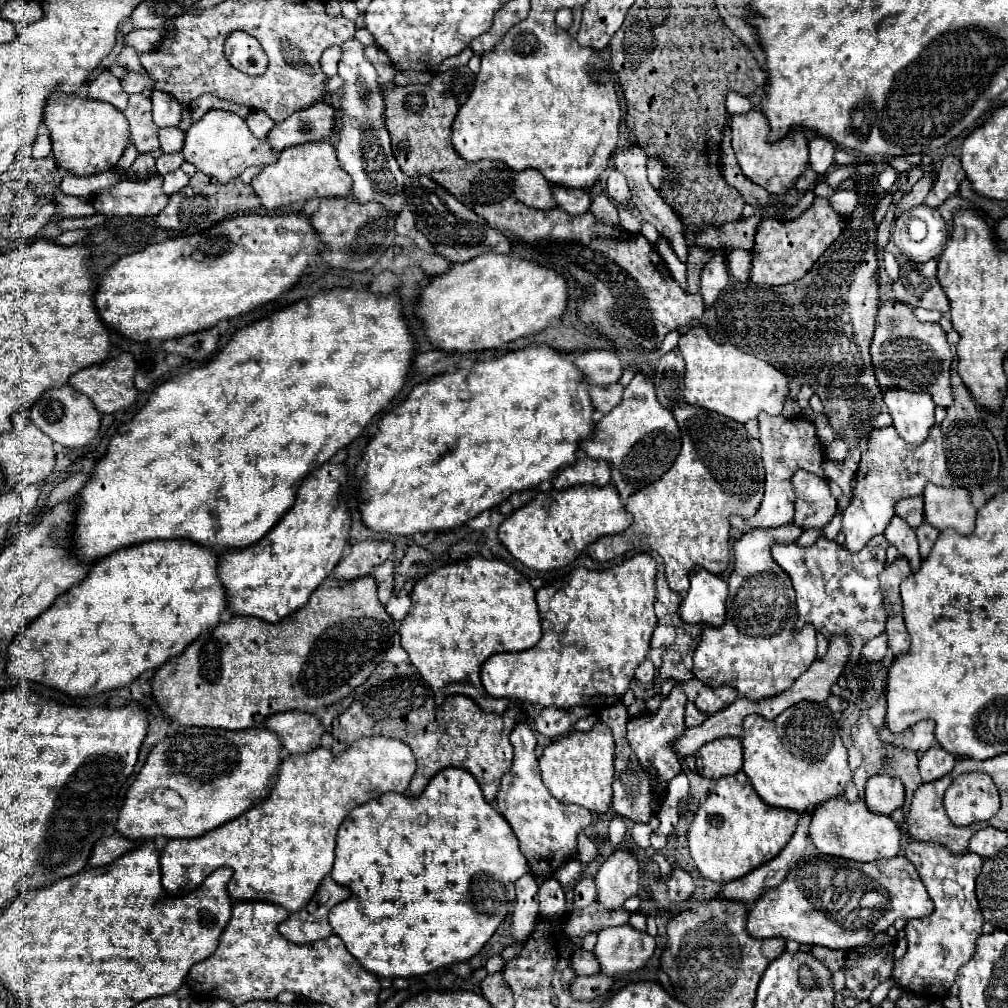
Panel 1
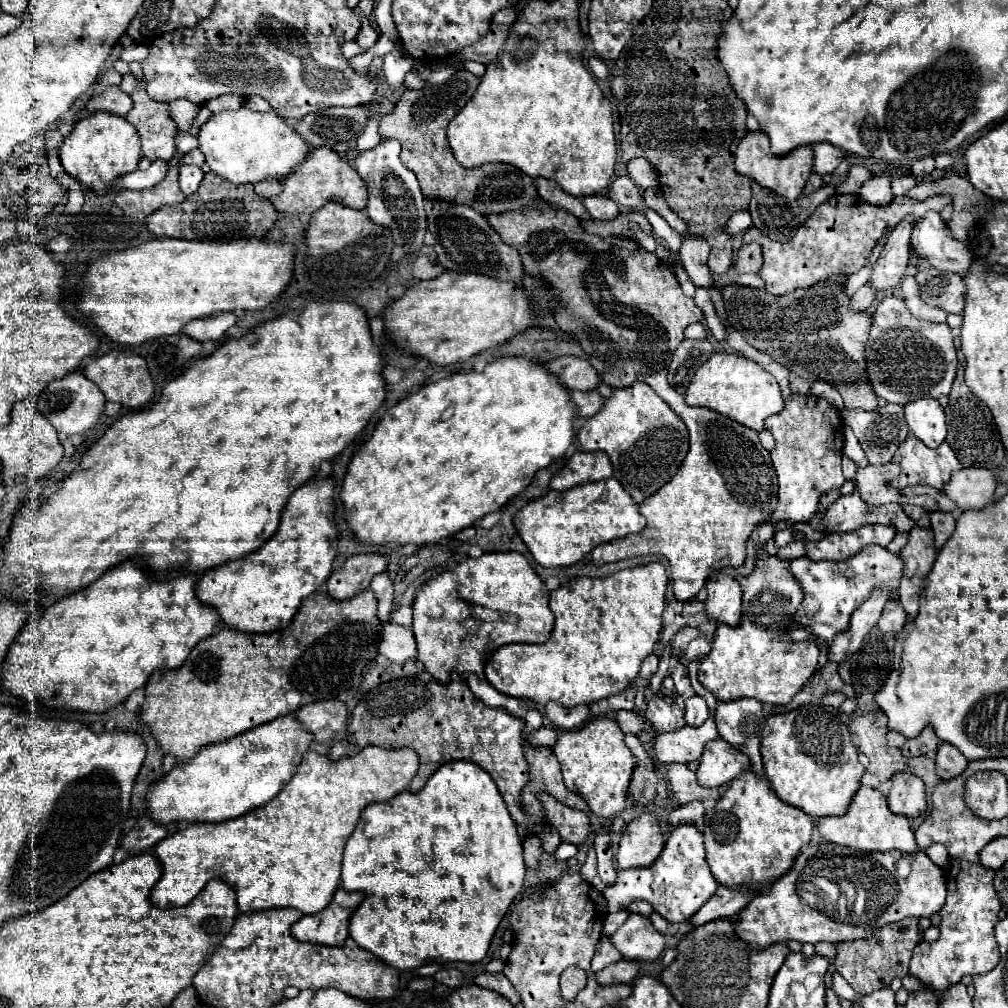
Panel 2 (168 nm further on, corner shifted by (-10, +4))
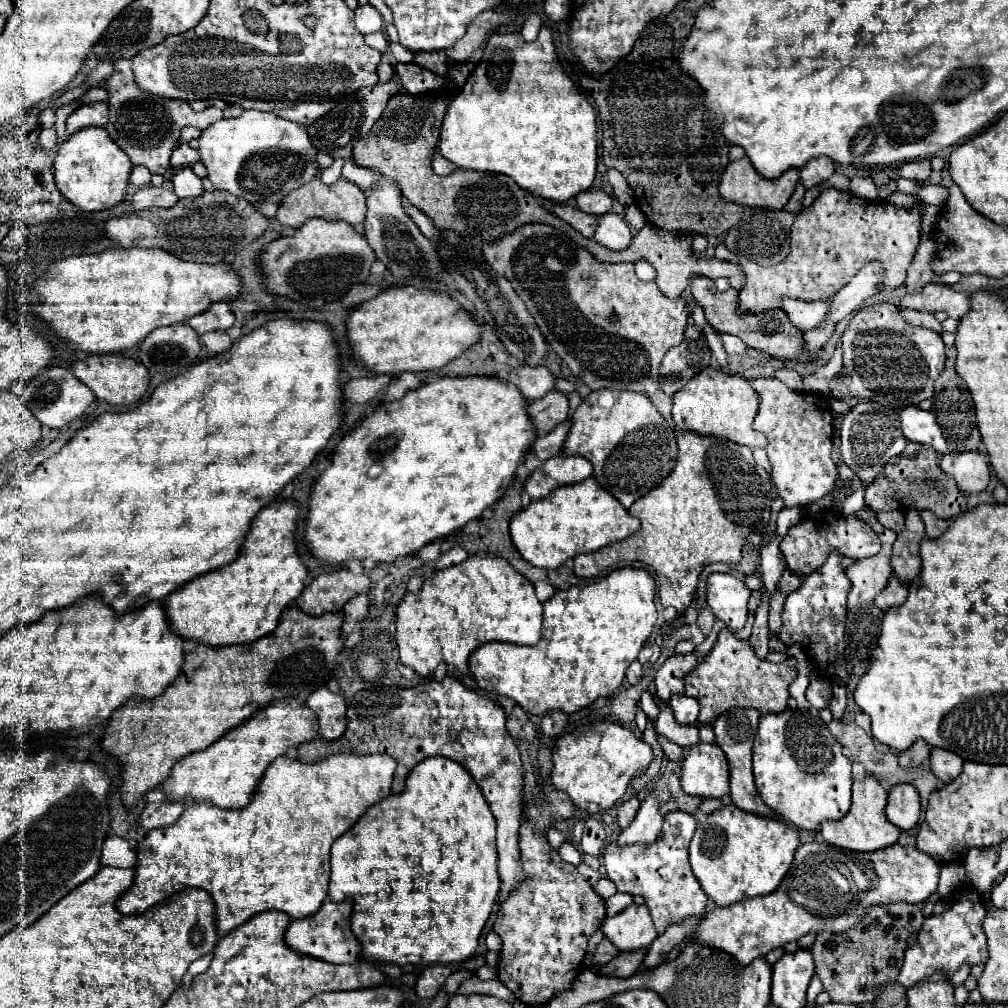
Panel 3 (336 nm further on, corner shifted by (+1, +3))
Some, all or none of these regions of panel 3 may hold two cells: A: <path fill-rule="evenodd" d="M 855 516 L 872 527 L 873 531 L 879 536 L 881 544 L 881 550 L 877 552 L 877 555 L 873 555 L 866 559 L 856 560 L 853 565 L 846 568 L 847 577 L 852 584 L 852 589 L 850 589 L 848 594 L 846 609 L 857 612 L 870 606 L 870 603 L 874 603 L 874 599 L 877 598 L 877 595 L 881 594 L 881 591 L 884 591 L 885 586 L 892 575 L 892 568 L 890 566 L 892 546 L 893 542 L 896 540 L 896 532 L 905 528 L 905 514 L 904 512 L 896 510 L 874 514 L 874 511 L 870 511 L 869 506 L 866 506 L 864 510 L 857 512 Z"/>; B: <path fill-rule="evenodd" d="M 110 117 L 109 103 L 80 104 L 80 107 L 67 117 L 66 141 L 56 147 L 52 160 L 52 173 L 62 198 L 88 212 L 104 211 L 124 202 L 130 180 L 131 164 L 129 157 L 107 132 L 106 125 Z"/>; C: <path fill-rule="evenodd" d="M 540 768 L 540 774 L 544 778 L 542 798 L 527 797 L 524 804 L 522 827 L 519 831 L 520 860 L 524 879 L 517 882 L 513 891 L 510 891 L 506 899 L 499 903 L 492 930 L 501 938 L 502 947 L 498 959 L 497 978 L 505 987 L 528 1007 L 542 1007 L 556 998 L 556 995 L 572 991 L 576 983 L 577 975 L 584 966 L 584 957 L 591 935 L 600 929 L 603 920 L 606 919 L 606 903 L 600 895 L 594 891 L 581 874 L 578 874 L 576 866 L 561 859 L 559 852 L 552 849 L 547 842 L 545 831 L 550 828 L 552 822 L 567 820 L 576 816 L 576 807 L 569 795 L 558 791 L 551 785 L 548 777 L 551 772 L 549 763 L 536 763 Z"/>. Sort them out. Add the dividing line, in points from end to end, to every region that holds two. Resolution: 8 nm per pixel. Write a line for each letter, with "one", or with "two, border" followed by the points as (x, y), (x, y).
A: two, border (876, 514), (876, 519), (883, 526), (895, 532)
B: two, border (105, 128), (97, 125), (83, 126), (68, 136)
C: one

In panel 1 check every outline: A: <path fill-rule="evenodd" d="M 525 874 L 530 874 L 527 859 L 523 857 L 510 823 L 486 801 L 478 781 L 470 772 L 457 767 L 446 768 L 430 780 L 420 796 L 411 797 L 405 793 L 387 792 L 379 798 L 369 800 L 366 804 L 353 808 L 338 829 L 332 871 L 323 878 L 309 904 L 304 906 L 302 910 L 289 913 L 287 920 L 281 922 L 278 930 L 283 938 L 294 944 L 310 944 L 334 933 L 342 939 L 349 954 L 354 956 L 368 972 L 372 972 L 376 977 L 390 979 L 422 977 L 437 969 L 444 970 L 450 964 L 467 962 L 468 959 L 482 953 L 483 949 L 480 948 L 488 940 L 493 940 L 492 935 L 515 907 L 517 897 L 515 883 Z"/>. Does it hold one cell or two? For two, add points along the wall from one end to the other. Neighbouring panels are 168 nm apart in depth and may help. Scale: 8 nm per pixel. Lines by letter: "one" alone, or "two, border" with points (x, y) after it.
A: two, border (329, 876), (349, 890), (349, 896), (335, 904), (327, 914), (328, 925), (333, 932)

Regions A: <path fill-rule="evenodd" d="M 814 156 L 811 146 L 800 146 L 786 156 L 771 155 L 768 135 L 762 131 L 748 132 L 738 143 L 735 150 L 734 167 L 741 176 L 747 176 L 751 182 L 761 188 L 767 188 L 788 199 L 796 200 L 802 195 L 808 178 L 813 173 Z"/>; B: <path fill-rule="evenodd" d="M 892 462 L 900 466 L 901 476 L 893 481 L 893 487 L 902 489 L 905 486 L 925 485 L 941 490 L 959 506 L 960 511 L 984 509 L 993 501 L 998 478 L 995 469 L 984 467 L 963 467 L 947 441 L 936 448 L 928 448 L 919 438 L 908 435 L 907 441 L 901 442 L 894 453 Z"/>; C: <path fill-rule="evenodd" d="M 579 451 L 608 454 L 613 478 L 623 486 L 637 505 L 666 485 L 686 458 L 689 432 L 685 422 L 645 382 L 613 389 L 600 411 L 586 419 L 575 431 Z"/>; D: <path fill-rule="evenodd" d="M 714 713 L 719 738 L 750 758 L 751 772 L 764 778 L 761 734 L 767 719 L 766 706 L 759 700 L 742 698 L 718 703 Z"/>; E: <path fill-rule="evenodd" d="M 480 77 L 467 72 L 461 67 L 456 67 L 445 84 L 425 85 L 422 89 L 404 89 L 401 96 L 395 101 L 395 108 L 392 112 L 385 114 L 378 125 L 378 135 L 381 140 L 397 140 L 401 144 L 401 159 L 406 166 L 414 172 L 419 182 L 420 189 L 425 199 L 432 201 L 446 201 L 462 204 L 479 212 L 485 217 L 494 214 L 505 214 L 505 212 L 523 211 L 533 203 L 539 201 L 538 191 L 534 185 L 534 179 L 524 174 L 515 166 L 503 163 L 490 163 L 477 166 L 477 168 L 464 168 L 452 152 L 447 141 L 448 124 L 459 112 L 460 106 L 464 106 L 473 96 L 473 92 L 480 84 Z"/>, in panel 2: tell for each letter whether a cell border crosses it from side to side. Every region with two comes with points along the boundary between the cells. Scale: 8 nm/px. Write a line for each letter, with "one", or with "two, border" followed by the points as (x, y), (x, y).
A: one
B: two, border (963, 467), (957, 469), (950, 476), (943, 486), (943, 490)
C: one
D: one
E: one

